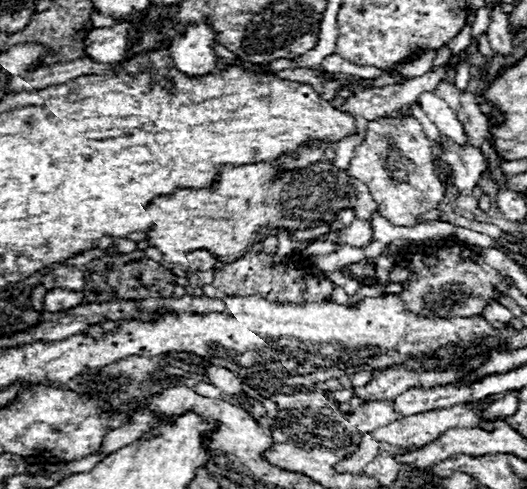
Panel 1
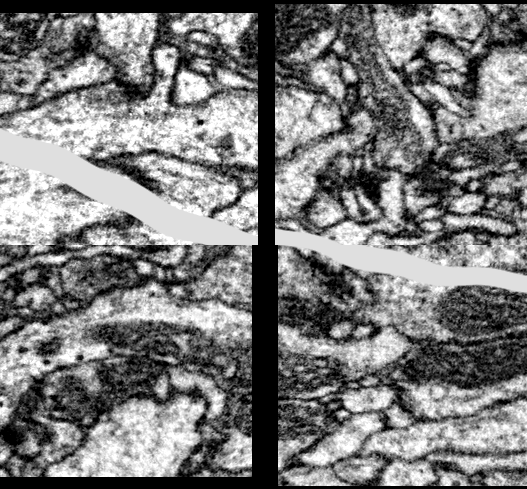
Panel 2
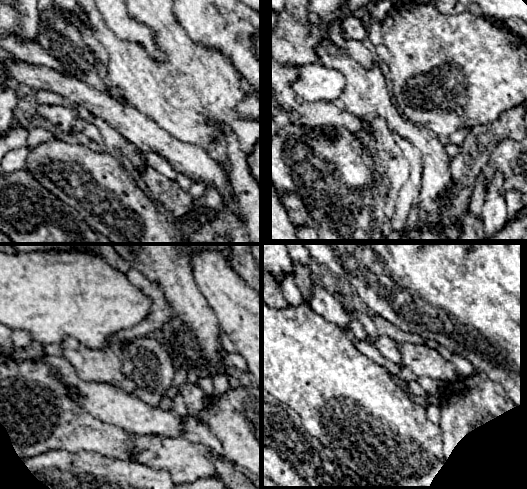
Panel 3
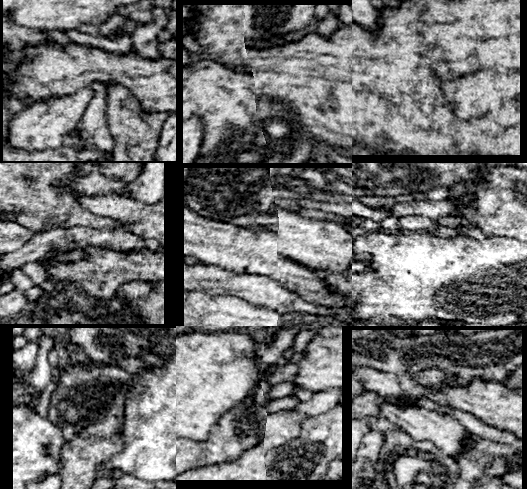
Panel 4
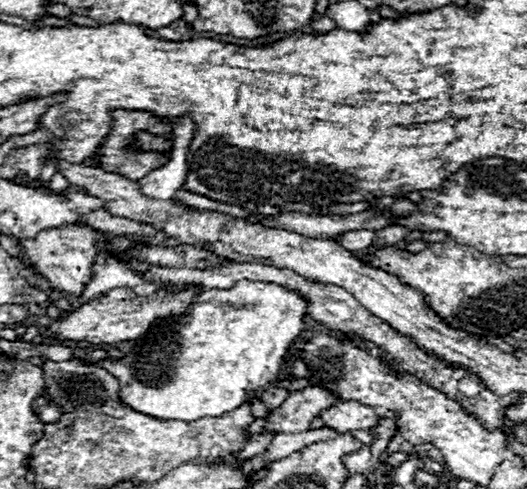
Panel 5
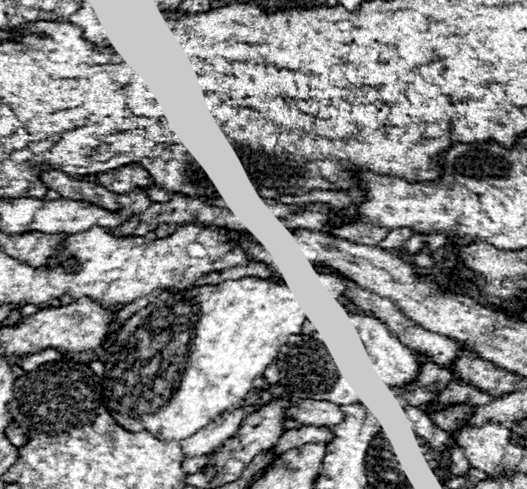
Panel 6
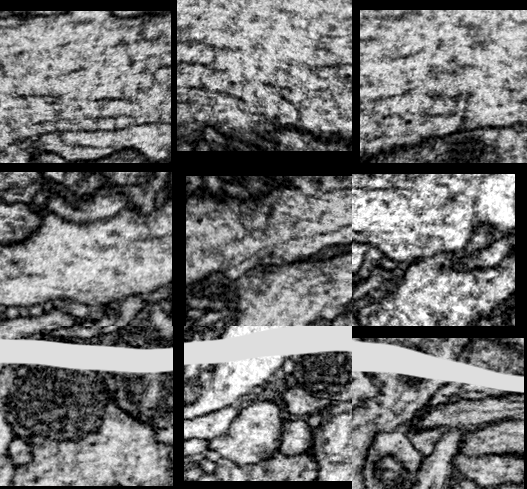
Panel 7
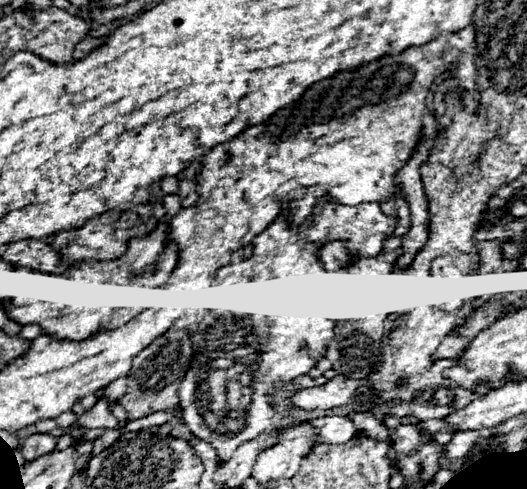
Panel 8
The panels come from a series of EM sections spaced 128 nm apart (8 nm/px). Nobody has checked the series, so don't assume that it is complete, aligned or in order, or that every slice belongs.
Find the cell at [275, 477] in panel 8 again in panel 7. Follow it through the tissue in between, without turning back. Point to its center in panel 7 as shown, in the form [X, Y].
[254, 436]

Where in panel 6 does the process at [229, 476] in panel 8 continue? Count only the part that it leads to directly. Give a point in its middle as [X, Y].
[224, 426]

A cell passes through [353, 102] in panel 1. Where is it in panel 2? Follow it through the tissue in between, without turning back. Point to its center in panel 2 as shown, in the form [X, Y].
[284, 198]

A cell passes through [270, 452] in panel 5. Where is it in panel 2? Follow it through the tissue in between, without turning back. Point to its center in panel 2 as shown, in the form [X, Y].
[397, 417]

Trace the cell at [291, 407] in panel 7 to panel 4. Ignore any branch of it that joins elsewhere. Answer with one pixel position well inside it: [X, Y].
[363, 406]

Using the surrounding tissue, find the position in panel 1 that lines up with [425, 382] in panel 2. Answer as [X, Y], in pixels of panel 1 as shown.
[402, 371]

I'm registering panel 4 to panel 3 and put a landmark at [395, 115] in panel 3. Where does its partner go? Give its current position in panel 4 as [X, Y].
[265, 62]

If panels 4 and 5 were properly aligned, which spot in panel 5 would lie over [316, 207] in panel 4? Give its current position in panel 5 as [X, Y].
[297, 217]

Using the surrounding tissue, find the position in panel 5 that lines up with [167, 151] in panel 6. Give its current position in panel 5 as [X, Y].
[185, 147]

